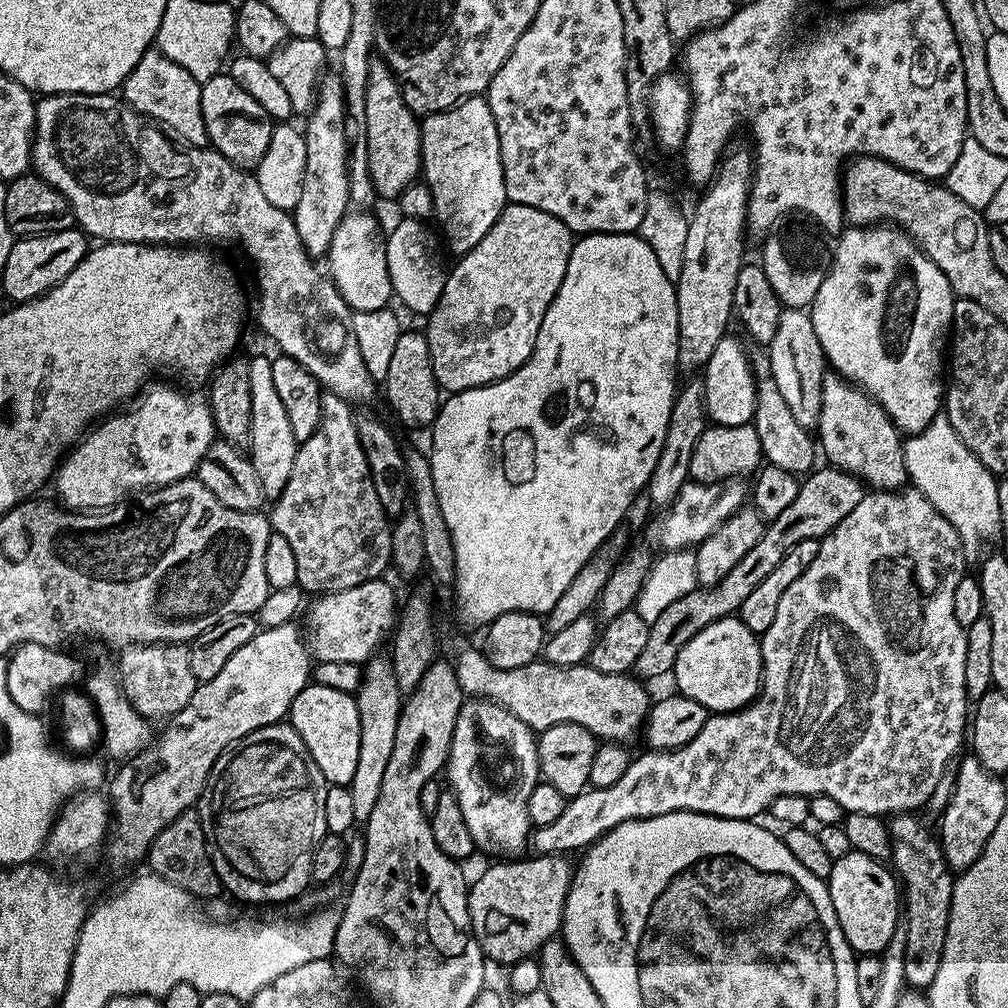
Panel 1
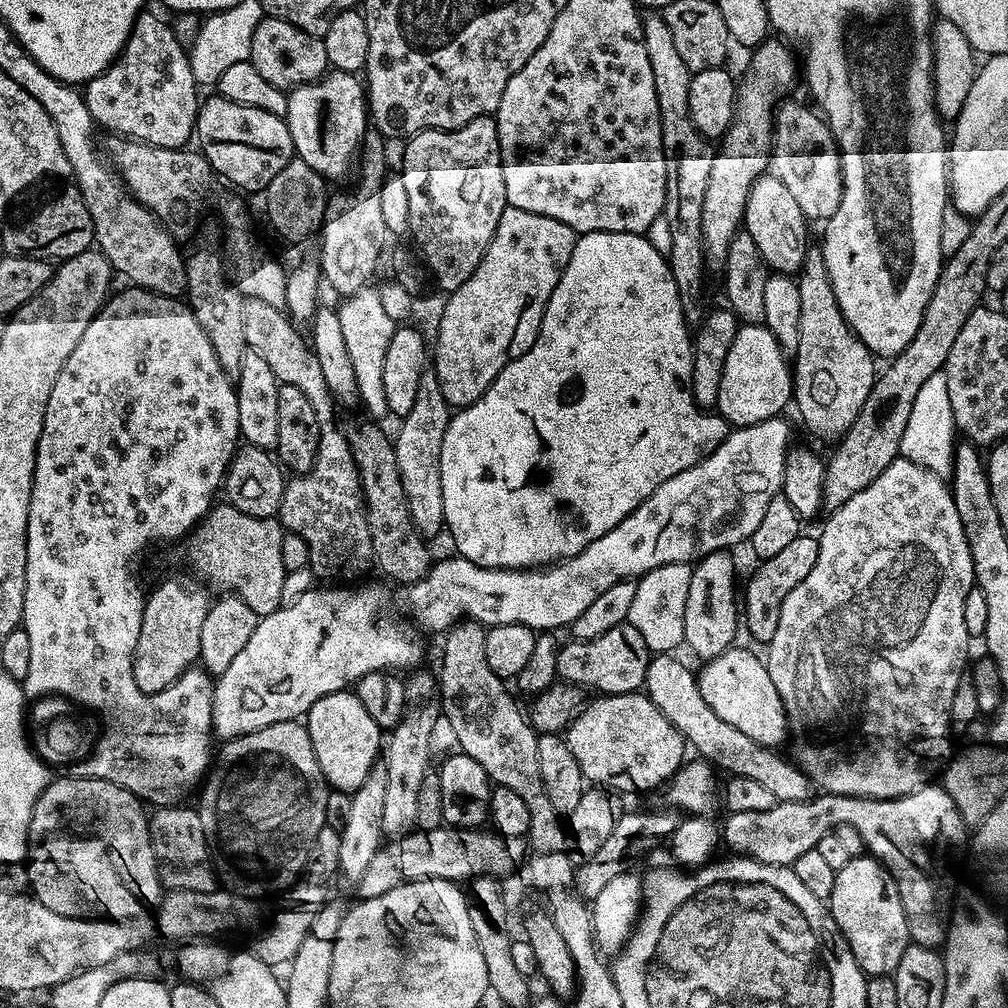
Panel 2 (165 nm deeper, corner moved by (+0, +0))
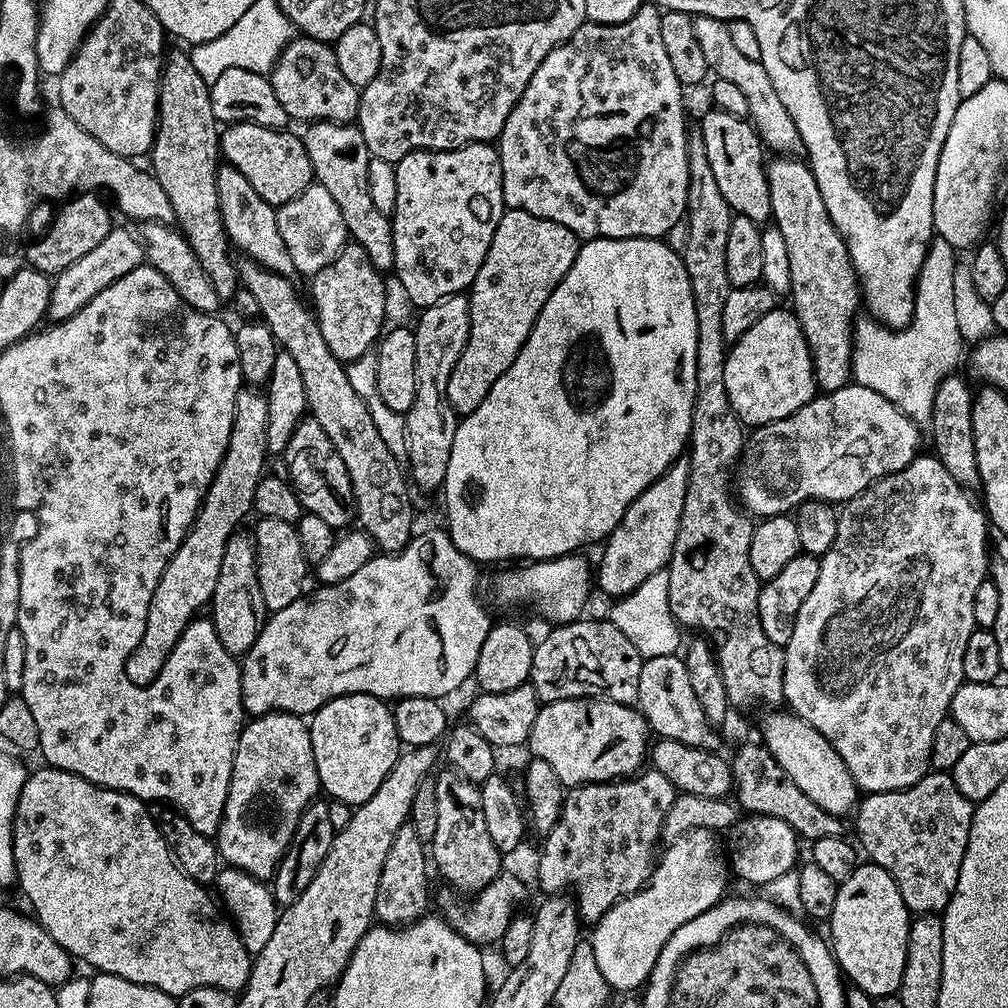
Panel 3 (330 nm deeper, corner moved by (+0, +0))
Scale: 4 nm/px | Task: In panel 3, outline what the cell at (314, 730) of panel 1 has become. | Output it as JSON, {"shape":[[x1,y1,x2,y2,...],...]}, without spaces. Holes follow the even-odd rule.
{"shape":[[366,692,339,696,323,704,311,717,308,733,321,789,328,791,331,799,351,806,366,802,382,786,402,751,391,707]]}

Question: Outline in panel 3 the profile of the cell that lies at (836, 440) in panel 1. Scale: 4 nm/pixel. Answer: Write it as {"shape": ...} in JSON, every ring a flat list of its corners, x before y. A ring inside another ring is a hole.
{"shape":[[780,154,772,159,766,164,772,207,771,219,774,221,774,226,782,230,782,238,786,238,786,250,790,250,790,282,792,283,790,308,795,312,802,326,802,334,808,343,817,385,825,393,830,393,844,388,852,380,854,325,858,319,856,311,862,308,862,289,848,248,844,245,840,231,834,226,826,210,826,202,822,202,822,194,818,190,818,182,811,168,803,159,792,160,796,158,788,154]]}

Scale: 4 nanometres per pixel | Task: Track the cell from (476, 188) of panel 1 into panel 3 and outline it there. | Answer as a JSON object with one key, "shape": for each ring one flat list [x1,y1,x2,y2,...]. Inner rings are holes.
{"shape":[[491,143,468,144,465,148,451,148,448,152,434,152,431,150,421,150,411,152,395,161,397,176,397,200,396,208,390,215,392,222,392,245,394,246,394,273,400,279,400,284,404,287,404,292,417,304,417,309,423,310,434,306,447,296,458,296,467,293,472,287,474,278,486,258,486,250,490,250,490,242,494,238,494,230,498,230,498,222,502,219,506,211,504,203,504,191,502,190,502,166,500,165,499,151]]}

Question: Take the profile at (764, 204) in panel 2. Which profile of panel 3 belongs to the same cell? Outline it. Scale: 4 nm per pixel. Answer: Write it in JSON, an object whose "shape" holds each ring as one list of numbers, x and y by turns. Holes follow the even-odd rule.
{"shape":[[721,110,713,111,701,118,698,135,704,140,706,158,710,162,710,170,714,170,714,182,718,182,722,198,726,198,735,215,745,216,754,223,763,225,764,219,767,221,772,215,766,149,756,129,747,119]]}

